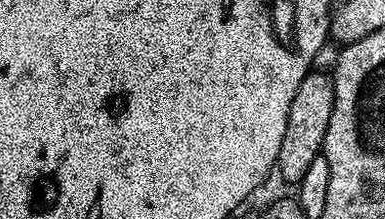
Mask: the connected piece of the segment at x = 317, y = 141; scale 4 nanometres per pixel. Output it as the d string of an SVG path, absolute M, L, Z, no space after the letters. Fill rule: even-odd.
M311 71L296 87L296 99L292 99L292 107L288 107L288 127L284 127L284 140L280 143L280 155L276 166L277 176L282 176L290 184L297 186L308 172L312 159L319 157L324 143L324 135L328 131L328 119L332 119L334 106L334 79L329 72Z

